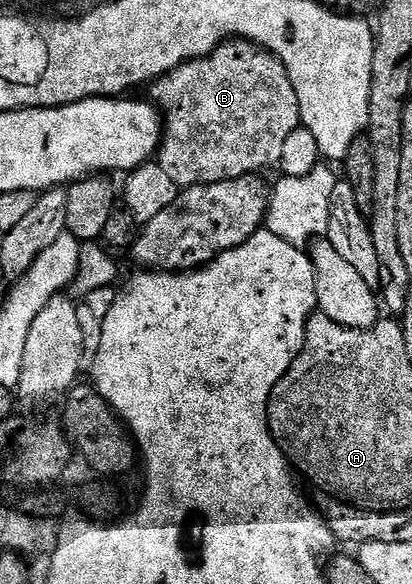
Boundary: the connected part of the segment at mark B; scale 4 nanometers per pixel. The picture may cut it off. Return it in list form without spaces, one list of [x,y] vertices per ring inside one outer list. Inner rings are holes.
[[[225,40],[208,56],[186,60],[181,66],[159,77],[150,88],[150,99],[162,105],[165,112],[167,107],[168,112],[157,163],[168,172],[173,182],[179,184],[180,189],[191,188],[194,184],[212,184],[225,182],[229,178],[263,174],[266,168],[274,169],[285,151],[289,134],[301,127],[299,95],[289,70],[275,53],[252,40]]]

